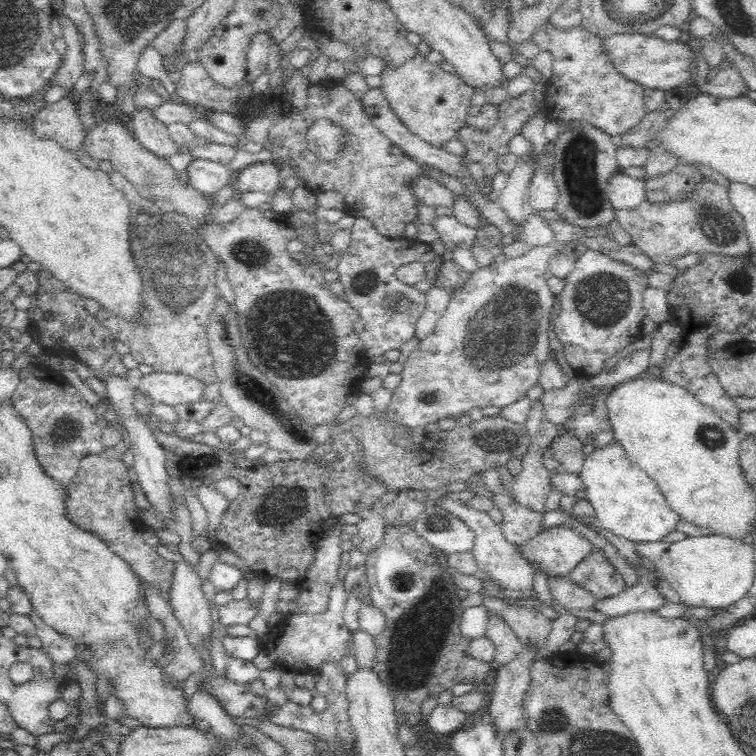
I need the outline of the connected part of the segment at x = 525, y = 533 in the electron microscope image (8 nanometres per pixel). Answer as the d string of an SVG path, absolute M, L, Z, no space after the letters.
M492 492L491 500L504 514L501 523L504 537L518 549L542 532L545 513L520 505L507 492Z

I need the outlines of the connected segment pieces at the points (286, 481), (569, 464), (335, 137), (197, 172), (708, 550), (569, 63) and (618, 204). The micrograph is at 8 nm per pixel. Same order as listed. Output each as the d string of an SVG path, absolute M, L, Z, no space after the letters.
M344 427L336 431L330 440L320 444L317 456L334 452L337 459L328 467L326 463L316 465L312 461L288 462L278 460L278 476L272 468L264 465L264 470L241 468L230 462L220 462L212 455L211 467L200 467L197 471L186 472L190 478L202 476L214 480L234 478L239 484L239 495L224 514L222 526L218 528L220 548L230 549L243 559L252 572L262 572L266 576L281 576L289 582L305 578L314 564L319 541L323 538L323 520L330 516L354 513L355 506L369 506L379 502L378 496L384 492L380 485L374 485L368 477L358 471L360 448L356 439Z
M562 432L550 444L553 458L561 464L563 470L580 474L585 455L582 451L583 443L571 432Z
M322 119L312 125L307 132L309 149L313 150L322 161L336 158L336 150L340 148L342 140L344 137L340 135L340 129Z
M200 158L192 160L184 172L188 174L188 185L190 187L211 197L214 197L222 187L229 183L231 175L230 168L225 164Z
M710 534L710 536L680 536L678 540L666 540L646 544L635 544L637 551L644 560L648 560L658 571L670 588L678 593L679 599L689 606L702 606L702 608L723 609L734 604L746 595L752 587L755 578L755 559L752 546L743 541L728 536Z
M550 20L543 23L530 38L540 51L552 56L550 81L545 82L544 111L550 121L567 124L570 120L586 120L613 139L637 127L644 116L643 93L639 84L624 79L601 50L601 38L577 25L560 29Z
M622 168L608 180L607 193L612 206L616 208L634 208L644 200L643 179L636 179L624 174Z

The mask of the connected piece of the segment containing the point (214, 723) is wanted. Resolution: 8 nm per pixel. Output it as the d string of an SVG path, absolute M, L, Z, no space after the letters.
M196 691L186 702L186 713L190 717L206 720L221 738L230 740L236 736L238 727L224 712L225 710L218 704L218 701L202 691Z

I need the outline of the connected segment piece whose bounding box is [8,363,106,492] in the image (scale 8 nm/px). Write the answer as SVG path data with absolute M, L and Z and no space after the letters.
M29 363L18 370L18 384L8 400L30 431L34 457L40 469L64 492L76 474L80 460L106 448L101 439L103 421L95 416L93 406L72 386L72 377L74 375L58 369Z

